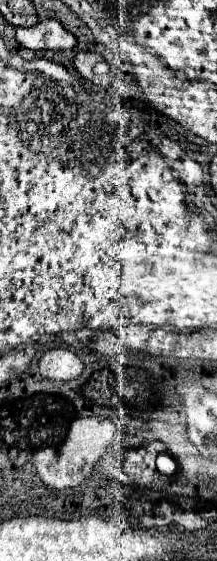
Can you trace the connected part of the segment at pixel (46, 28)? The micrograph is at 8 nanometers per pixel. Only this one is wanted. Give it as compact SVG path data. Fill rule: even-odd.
M41 20L35 28L17 28L17 42L29 50L73 50L77 40L59 20Z

